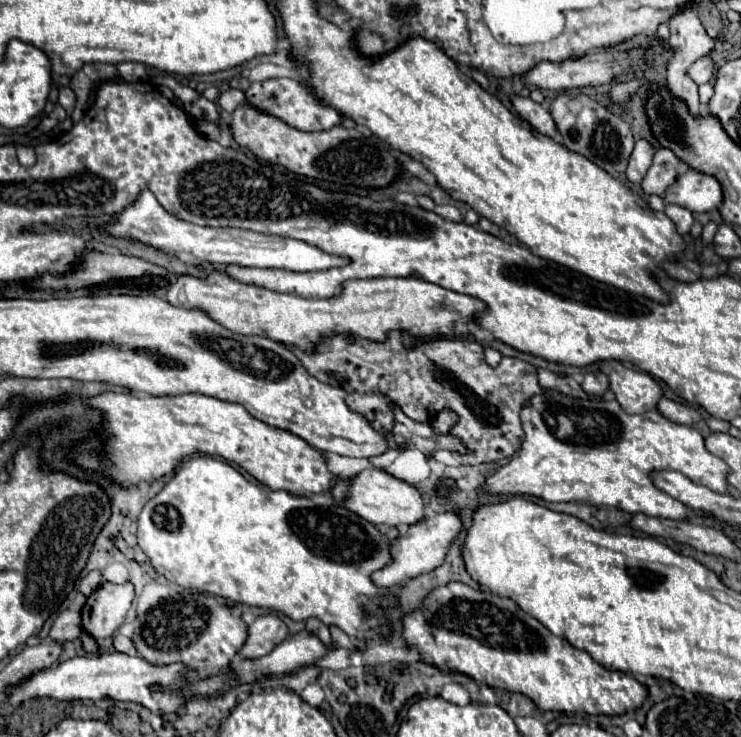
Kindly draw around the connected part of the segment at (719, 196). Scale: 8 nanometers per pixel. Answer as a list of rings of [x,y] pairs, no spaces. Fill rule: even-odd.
[[[687,169],[677,177],[675,185],[667,189],[667,197],[663,201],[681,205],[693,213],[703,213],[717,209],[723,203],[723,191],[713,175]]]

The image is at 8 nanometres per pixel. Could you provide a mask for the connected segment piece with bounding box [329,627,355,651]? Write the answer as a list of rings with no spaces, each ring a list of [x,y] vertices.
[[[329,627],[331,629],[331,637],[333,637],[333,645],[335,647],[343,647],[343,649],[349,649],[349,651],[353,651],[355,647],[351,645],[351,639],[339,629],[339,627]]]

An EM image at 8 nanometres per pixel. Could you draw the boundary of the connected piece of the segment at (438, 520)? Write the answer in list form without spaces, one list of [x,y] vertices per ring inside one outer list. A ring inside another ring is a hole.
[[[443,513],[443,515],[435,515],[435,517],[429,517],[417,525],[409,525],[409,529],[405,533],[399,535],[397,543],[391,545],[391,553],[393,553],[393,563],[387,565],[385,569],[381,571],[375,571],[373,573],[373,581],[375,585],[379,587],[389,587],[389,589],[395,589],[399,583],[411,579],[411,577],[417,577],[421,573],[427,573],[427,571],[433,571],[435,567],[439,567],[445,559],[445,553],[451,545],[451,541],[457,537],[461,529],[461,519],[455,515],[455,513]]]

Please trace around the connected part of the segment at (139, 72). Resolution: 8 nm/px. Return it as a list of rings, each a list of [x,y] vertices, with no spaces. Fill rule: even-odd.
[[[133,61],[119,63],[117,65],[117,73],[119,73],[119,77],[123,81],[141,81],[141,79],[145,79],[145,65],[133,63]]]

